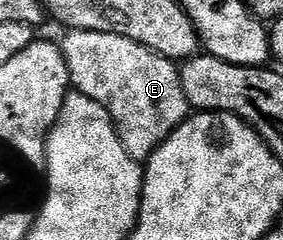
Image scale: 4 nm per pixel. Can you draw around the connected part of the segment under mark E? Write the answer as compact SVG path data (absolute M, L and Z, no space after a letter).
M70 30L65 35L66 37L60 40L60 47L68 62L71 85L88 98L92 98L92 102L100 102L100 106L108 110L120 142L124 150L128 150L131 158L139 162L149 160L150 155L188 119L192 112L188 98L184 94L179 65L168 57L161 56L159 52L144 47L140 42L129 40L120 34Z

